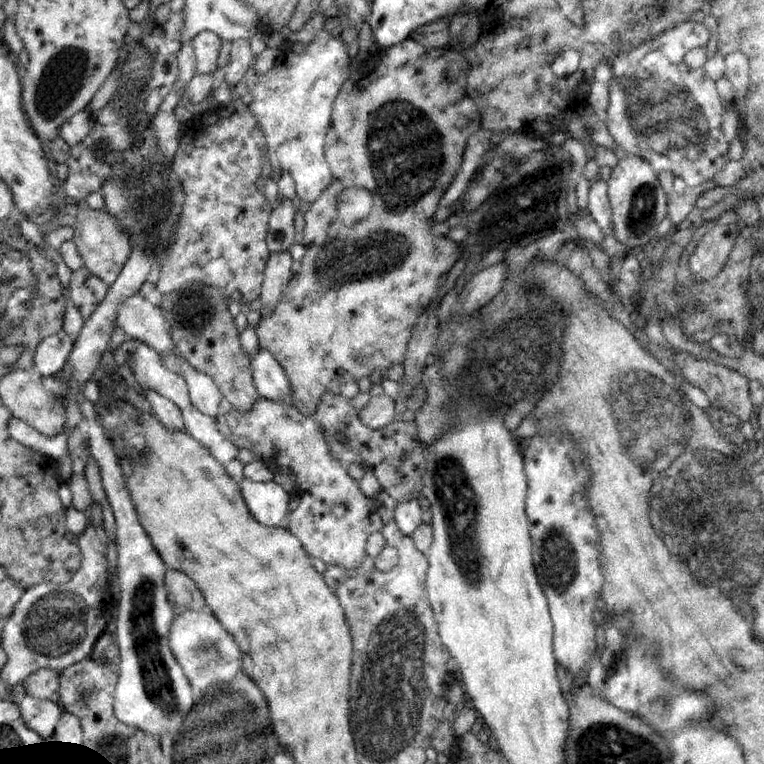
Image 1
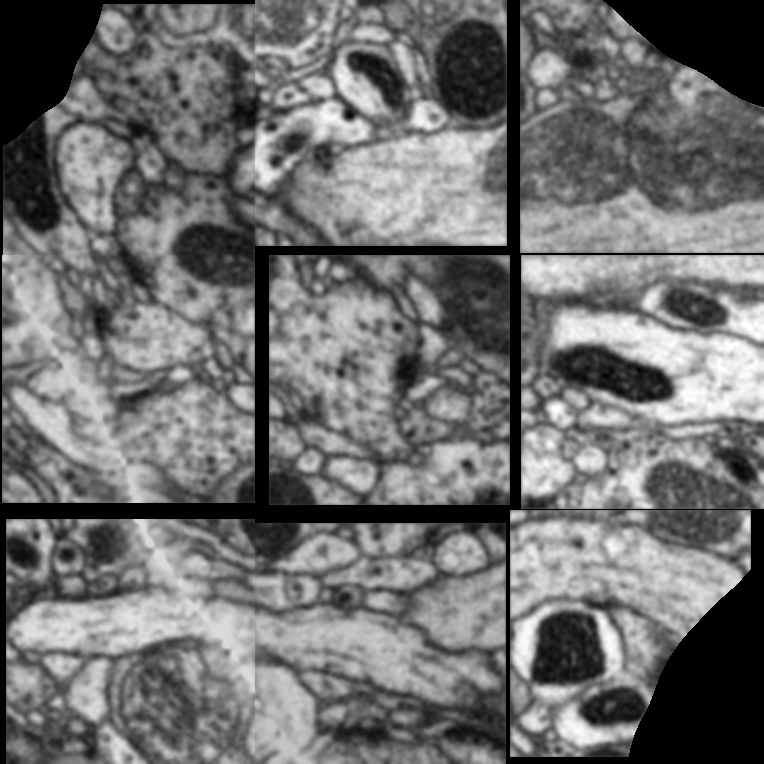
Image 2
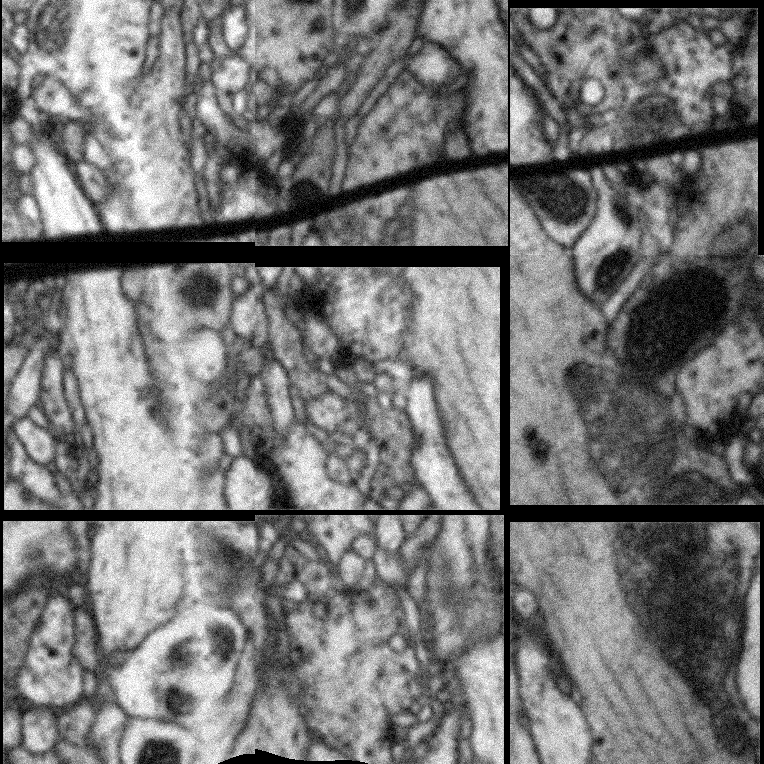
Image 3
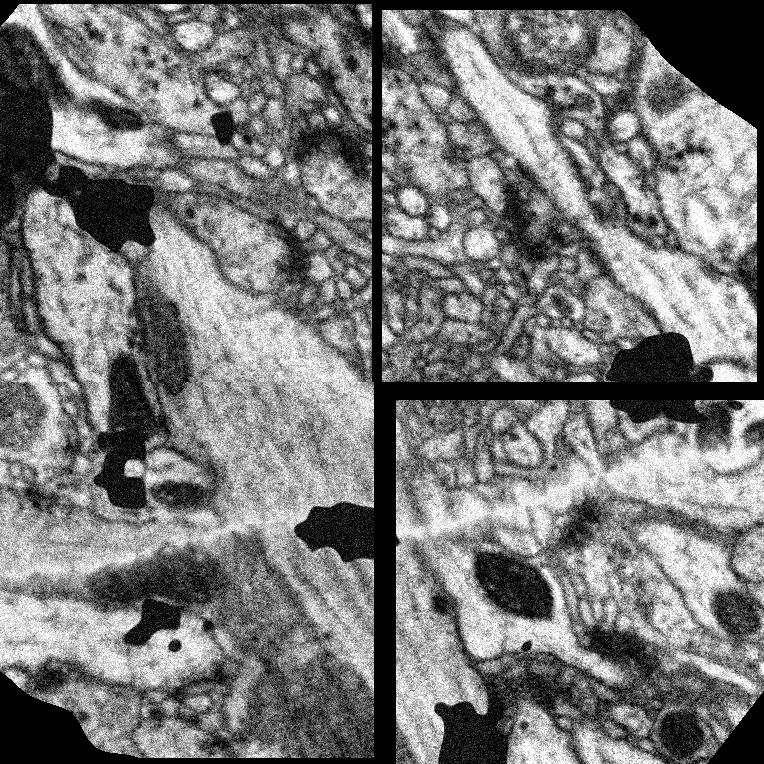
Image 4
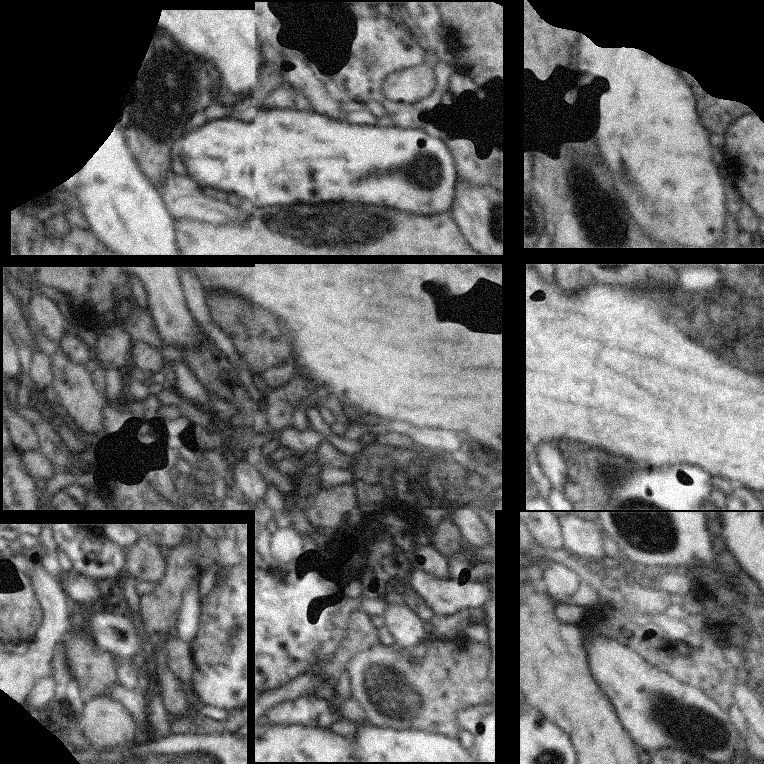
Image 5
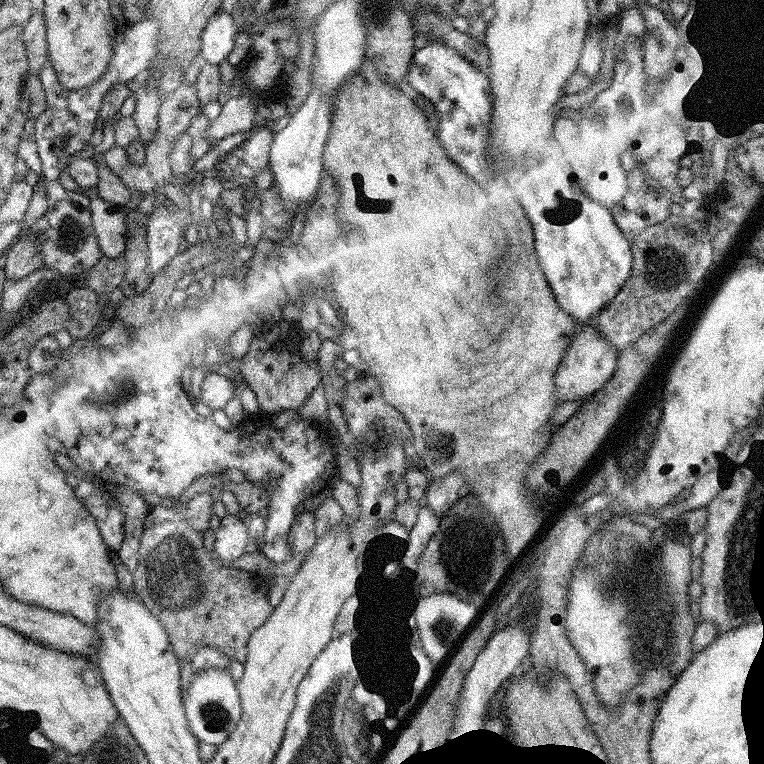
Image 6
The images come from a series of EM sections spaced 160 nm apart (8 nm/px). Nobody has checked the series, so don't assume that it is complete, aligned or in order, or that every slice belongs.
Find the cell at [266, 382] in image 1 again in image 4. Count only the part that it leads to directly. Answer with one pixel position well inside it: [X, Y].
[405, 227]

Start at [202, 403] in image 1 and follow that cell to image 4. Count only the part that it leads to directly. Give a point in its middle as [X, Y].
[480, 244]

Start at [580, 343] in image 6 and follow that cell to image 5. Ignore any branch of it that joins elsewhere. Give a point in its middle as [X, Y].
[492, 226]

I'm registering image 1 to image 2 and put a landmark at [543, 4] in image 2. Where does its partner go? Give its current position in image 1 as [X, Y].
[763, 327]

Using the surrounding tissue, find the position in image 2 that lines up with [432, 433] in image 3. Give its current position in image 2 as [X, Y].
[491, 330]

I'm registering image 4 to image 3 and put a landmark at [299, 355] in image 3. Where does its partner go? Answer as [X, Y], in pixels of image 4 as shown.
[413, 318]

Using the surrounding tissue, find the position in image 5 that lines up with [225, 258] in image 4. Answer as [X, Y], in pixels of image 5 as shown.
[261, 309]

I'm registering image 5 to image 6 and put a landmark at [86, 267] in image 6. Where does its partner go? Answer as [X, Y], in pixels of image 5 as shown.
[124, 561]

